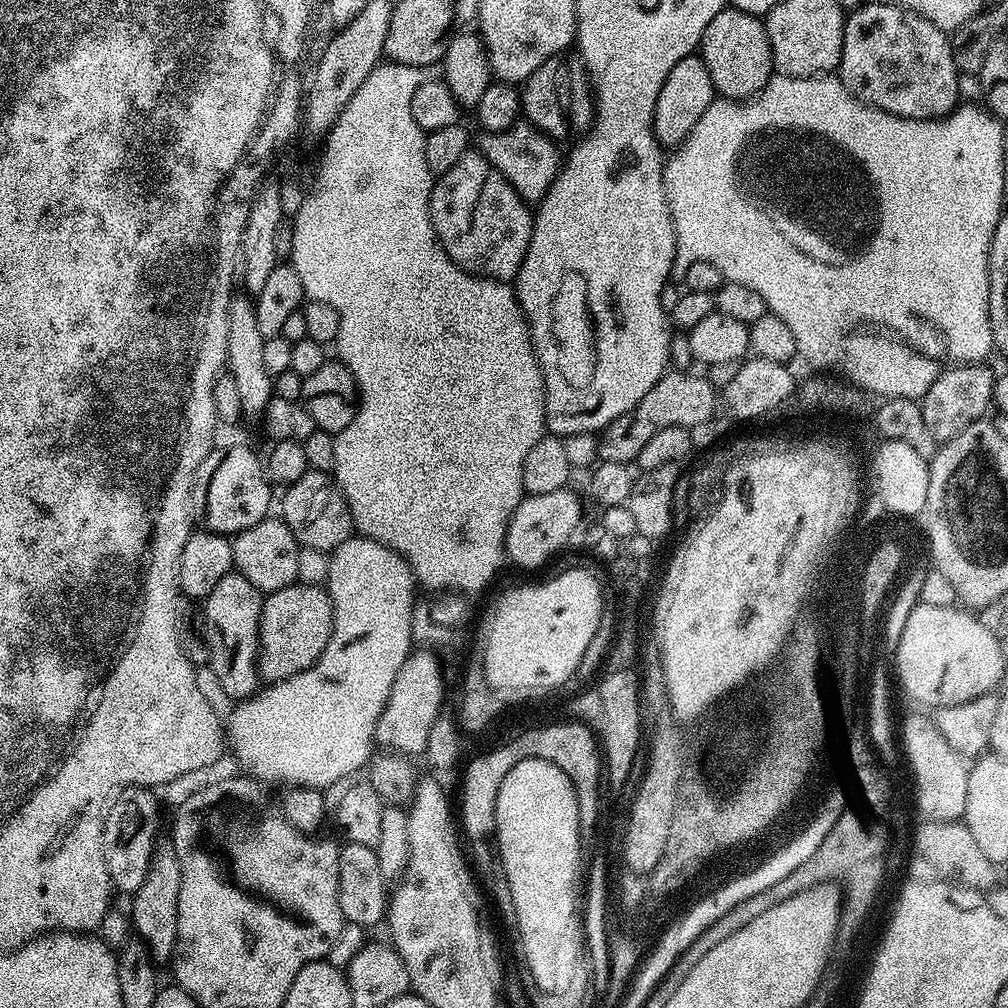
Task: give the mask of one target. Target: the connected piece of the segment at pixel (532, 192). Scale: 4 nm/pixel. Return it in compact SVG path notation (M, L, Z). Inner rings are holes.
M518 122L510 126L510 130L484 132L481 137L478 151L490 162L490 166L494 166L494 170L498 170L510 186L514 186L525 202L539 202L562 167L562 152L556 149L559 148L557 141L527 122Z

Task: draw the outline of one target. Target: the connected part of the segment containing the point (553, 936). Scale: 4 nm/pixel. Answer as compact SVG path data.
M520 760L518 766L514 766L514 770L510 770L510 774L506 774L506 778L502 778L502 786L498 790L496 804L496 829L494 833L494 844L498 849L498 864L502 869L502 875L508 883L510 894L513 898L514 914L517 915L517 924L524 931L524 948L528 948L527 956L532 964L532 972L536 972L536 980L540 980L540 984L544 984L544 988L550 990L566 990L566 986L570 986L570 982L574 982L574 978L578 976L578 954L582 951L582 941L576 936L576 928L582 923L581 917L576 916L576 879L581 879L582 868L580 870L580 845L582 839L580 836L580 823L578 822L578 798L574 786L570 782L570 778L558 766L554 766L550 760Z

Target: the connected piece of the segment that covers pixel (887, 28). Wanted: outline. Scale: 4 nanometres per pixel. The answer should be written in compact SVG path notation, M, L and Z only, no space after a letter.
M864 2L859 8L853 8L847 13L838 79L844 83L846 90L850 90L850 94L857 96L863 104L872 104L884 112L905 116L911 120L917 119L917 116L922 120L940 119L951 113L960 102L960 73L953 60L949 35L934 26L934 22L926 22L926 18L902 6L890 6L886 2Z

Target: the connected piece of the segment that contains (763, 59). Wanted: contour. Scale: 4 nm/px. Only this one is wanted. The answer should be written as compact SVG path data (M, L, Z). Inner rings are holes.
M731 6L714 14L700 39L698 55L706 70L710 70L710 82L725 100L751 100L774 75L770 38L764 20Z

